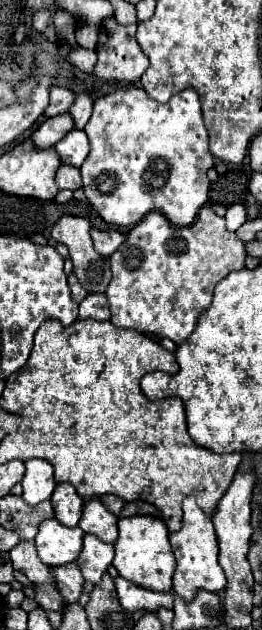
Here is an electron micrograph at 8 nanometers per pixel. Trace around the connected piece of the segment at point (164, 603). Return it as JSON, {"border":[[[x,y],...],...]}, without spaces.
{"border":[[[121,576],[115,578],[115,588],[117,588],[117,596],[119,596],[121,606],[129,612],[145,610],[145,612],[157,614],[159,608],[172,609],[173,607],[173,596],[169,592],[165,592],[165,594],[151,592],[151,590],[145,590],[145,588],[139,588],[139,586],[127,582]]]}

